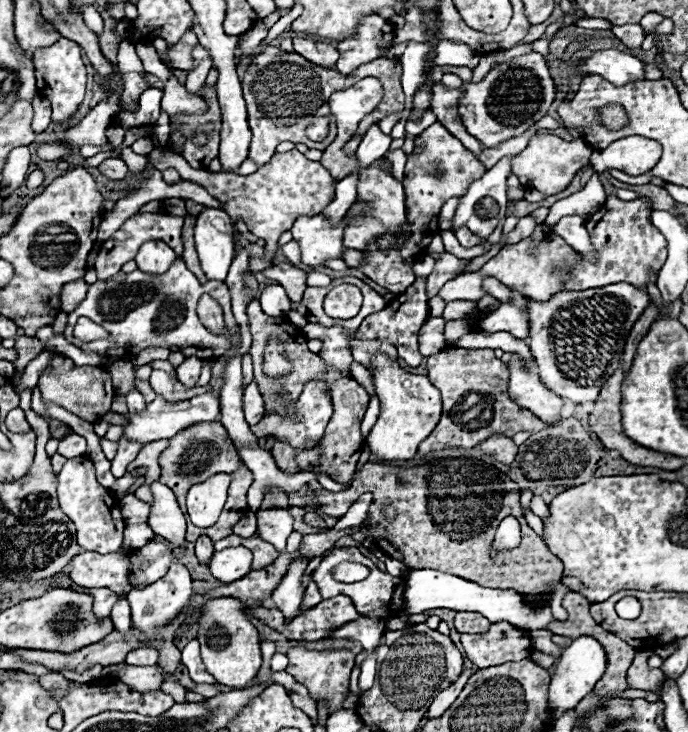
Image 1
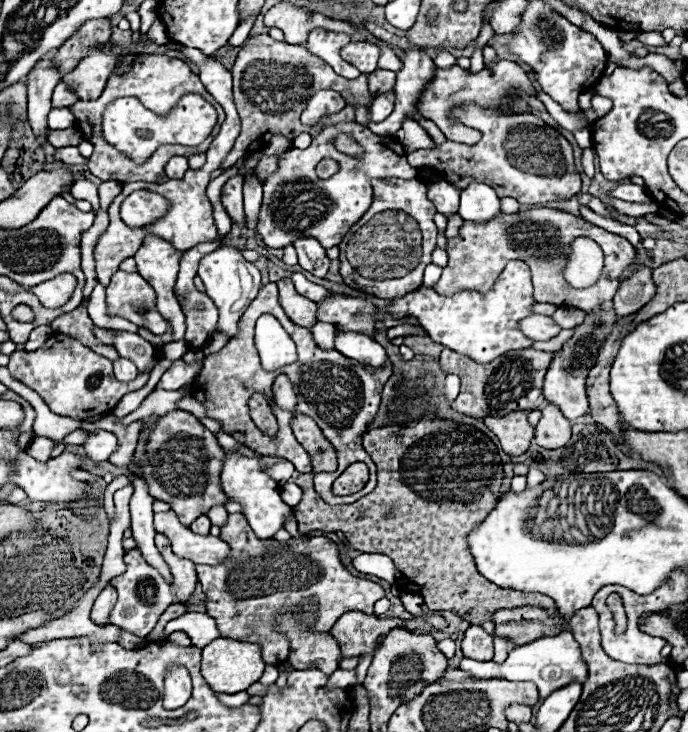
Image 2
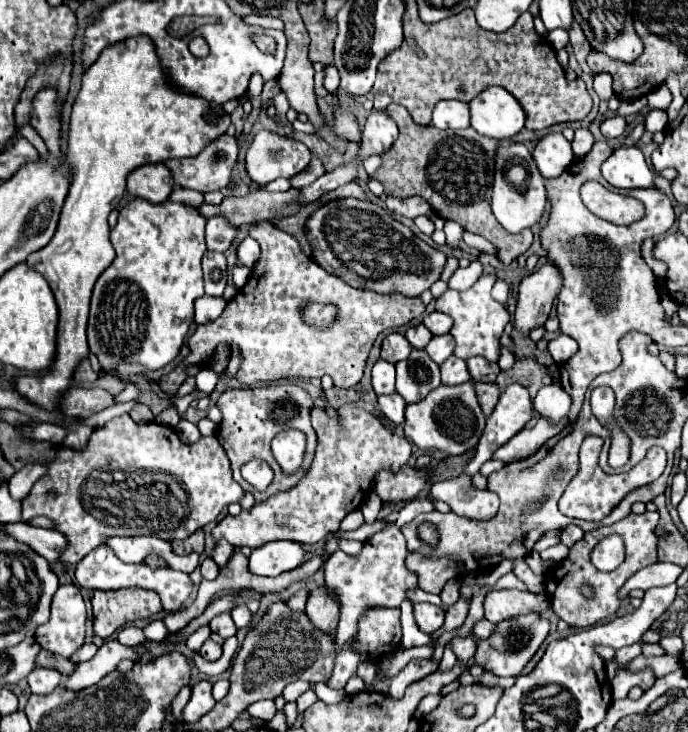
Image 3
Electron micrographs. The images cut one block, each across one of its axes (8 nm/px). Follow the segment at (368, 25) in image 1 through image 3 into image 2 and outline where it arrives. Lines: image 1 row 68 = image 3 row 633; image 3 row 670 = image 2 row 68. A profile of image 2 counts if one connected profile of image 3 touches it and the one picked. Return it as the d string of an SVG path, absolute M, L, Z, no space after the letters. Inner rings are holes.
M312 30L312 34L308 36L306 48L310 54L318 56L320 60L328 62L328 66L332 66L336 70L336 74L344 76L344 78L358 78L360 72L344 62L340 58L340 48L346 46L350 42L350 36L344 32L330 32L330 30Z

